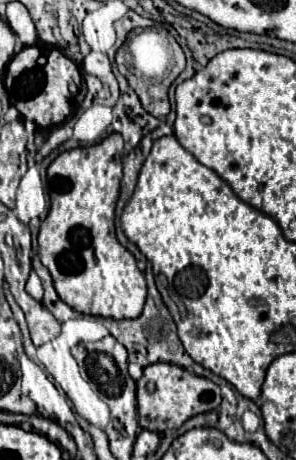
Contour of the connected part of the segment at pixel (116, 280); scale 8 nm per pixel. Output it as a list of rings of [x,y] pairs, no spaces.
[[[113,132],[95,146],[63,152],[51,162],[51,166],[47,168],[51,210],[39,230],[39,258],[43,266],[51,272],[59,298],[81,314],[115,318],[115,320],[141,316],[147,298],[143,272],[137,268],[133,254],[127,248],[123,248],[115,236],[115,202],[123,178],[121,146],[123,138]]]

